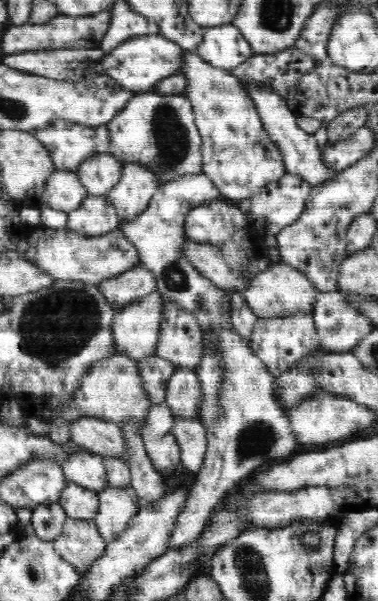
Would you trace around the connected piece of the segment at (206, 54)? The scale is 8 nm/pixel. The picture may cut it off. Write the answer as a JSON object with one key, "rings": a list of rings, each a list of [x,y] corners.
{"rings":[[[233,23],[205,28],[202,42],[196,47],[195,52],[213,67],[218,67],[228,72],[254,54],[250,43]]]}

